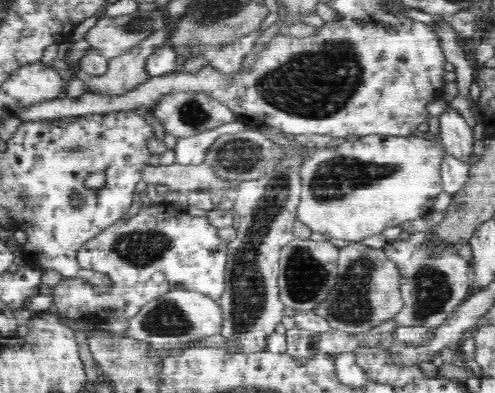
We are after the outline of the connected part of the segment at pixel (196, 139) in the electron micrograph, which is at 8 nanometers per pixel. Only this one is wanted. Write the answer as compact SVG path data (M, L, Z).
M238 120L236 122L224 124L206 133L200 133L196 136L177 138L174 147L175 162L183 165L197 165L203 162L207 148L215 143L215 140L222 134L235 134L242 130L249 130L251 126L245 121Z

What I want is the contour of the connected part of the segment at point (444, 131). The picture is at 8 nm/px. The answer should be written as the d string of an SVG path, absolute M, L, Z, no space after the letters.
M447 106L440 114L440 142L452 157L471 163L475 158L472 152L474 146L473 129L466 123L456 109Z

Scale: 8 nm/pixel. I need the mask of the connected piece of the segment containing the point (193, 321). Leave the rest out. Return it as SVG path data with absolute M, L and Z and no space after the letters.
M178 287L145 304L136 317L129 320L124 336L149 342L156 351L169 350L177 345L194 344L202 338L221 333L223 320L216 300L198 291Z

